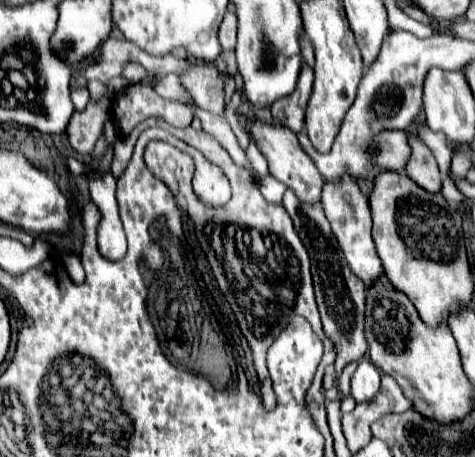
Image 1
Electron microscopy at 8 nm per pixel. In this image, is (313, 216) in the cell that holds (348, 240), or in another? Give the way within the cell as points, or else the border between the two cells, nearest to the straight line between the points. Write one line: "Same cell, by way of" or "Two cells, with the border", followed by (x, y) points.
Two cells, with the border (320, 202), (351, 271), (356, 273), (357, 277), (362, 279), (362, 284), (366, 286)

